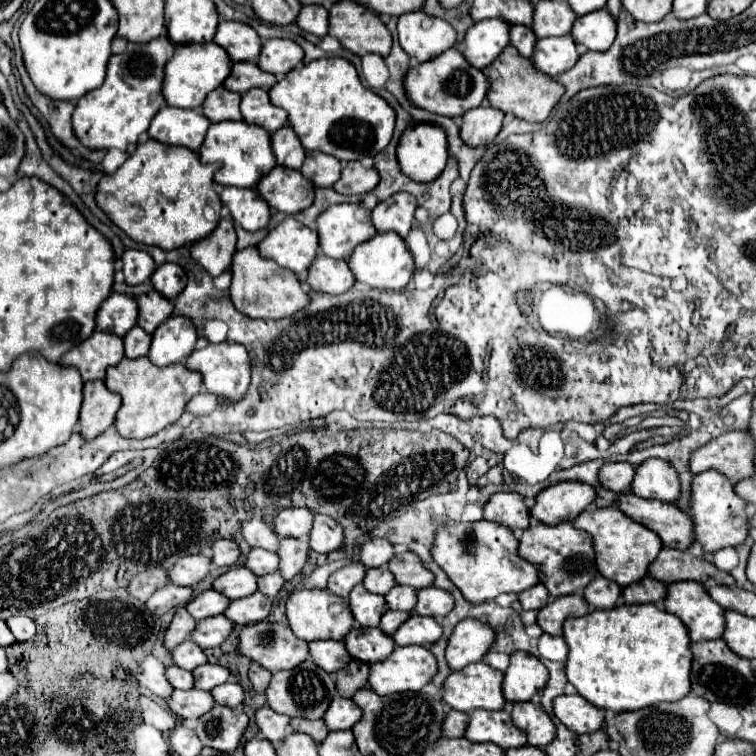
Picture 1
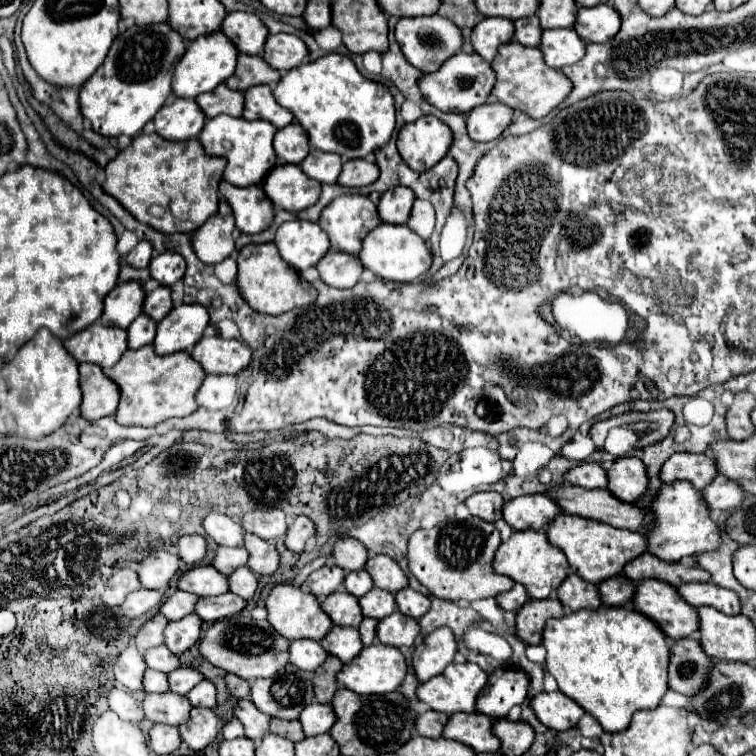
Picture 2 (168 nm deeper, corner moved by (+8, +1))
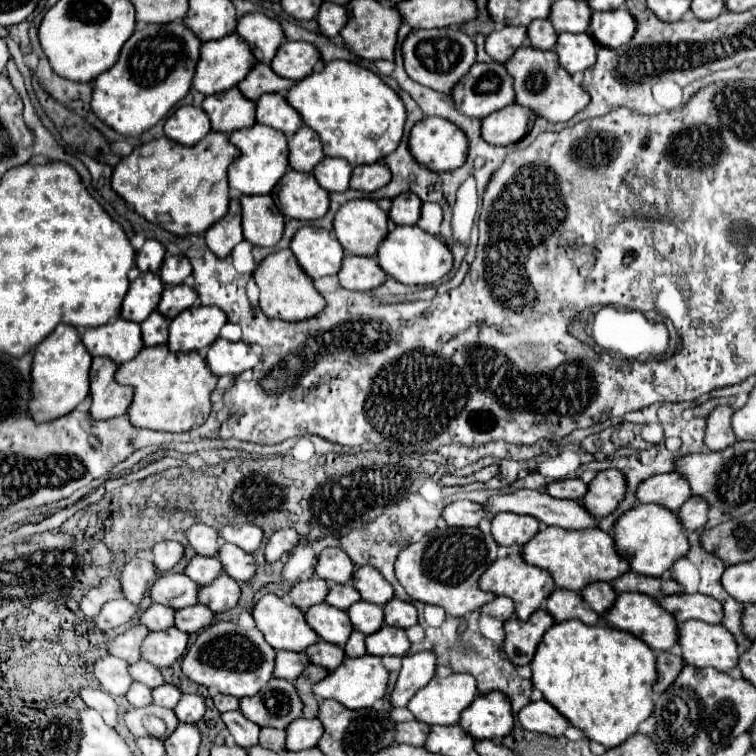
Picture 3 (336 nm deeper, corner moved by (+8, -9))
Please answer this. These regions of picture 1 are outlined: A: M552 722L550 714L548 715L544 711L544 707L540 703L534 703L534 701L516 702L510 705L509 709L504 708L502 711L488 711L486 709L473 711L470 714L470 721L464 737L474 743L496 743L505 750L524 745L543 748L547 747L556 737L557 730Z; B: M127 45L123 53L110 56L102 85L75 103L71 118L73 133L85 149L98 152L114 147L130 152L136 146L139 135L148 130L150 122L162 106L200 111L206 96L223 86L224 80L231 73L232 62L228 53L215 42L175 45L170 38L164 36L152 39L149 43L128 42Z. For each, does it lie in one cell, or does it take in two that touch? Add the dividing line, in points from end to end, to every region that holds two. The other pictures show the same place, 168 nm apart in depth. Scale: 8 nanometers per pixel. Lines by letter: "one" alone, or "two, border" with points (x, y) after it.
A: two, border (509, 708), (511, 720), (524, 732), (527, 744)
B: two, border (175, 45), (163, 64), (160, 80), (160, 93), (165, 105)

